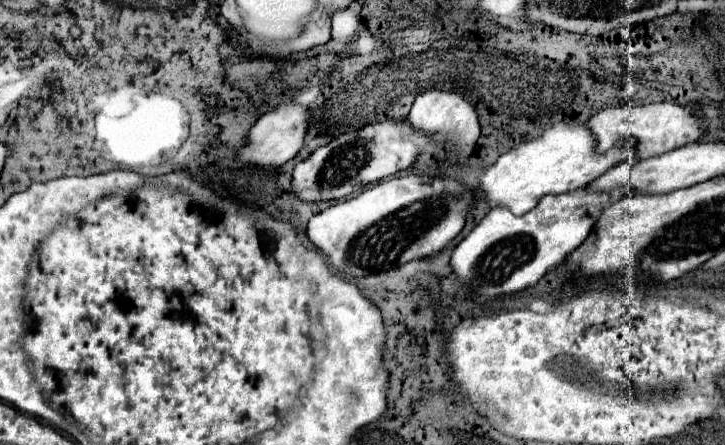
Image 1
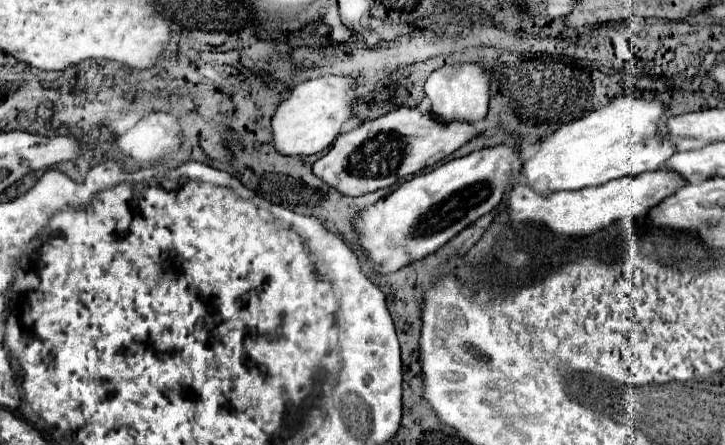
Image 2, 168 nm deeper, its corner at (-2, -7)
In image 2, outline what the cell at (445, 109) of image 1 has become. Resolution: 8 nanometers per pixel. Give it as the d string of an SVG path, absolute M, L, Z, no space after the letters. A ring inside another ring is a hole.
M473 63L445 65L433 71L431 77L425 81L425 95L429 99L429 111L443 123L451 123L451 121L475 123L485 119L487 115L489 75L483 73L479 65L473 65Z

